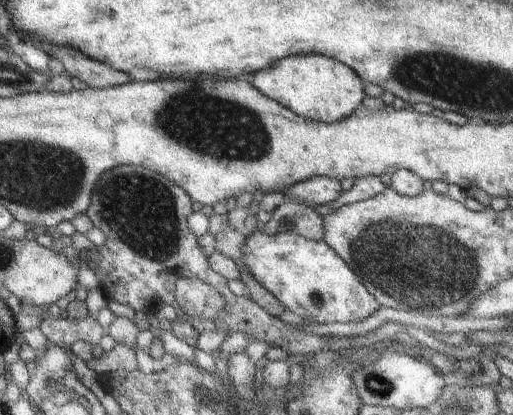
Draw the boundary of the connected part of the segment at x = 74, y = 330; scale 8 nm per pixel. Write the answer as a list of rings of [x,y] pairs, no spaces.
[[[48,315],[42,319],[40,330],[49,346],[56,345],[61,349],[69,348],[75,341],[84,341],[92,346],[99,345],[101,338],[106,335],[106,328],[91,316],[77,320]]]

